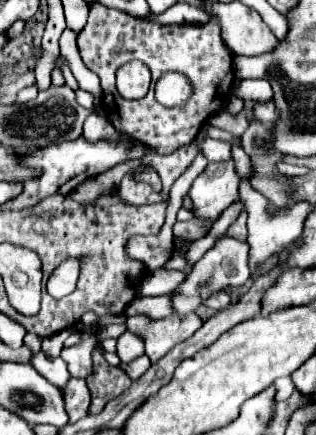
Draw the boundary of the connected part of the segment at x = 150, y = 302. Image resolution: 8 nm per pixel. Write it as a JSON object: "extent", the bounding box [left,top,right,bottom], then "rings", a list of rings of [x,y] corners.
{"extent":[125,296,175,320],"rings":[[[141,296],[141,298],[135,298],[127,306],[125,314],[127,316],[143,314],[143,316],[149,316],[149,320],[155,320],[155,318],[167,318],[167,316],[175,314],[175,310],[173,310],[169,296],[147,296],[147,298]]]}

